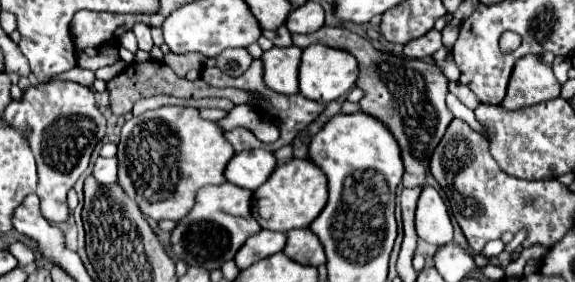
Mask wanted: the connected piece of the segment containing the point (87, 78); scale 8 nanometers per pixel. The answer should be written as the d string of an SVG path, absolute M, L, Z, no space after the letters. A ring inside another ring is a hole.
M76 65L74 69L70 69L66 73L60 73L60 75L54 76L52 79L70 79L70 81L76 81L76 83L82 83L82 85L90 87L92 81L94 81L94 73Z

